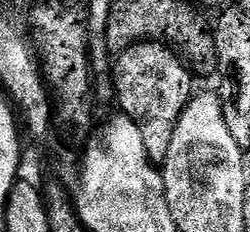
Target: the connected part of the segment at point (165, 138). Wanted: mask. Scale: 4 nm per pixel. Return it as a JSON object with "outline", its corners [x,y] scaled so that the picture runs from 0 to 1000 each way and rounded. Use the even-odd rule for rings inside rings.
{"outline":[[[592,172],[532,190],[464,259],[472,470],[488,496],[544,526],[596,690],[620,711],[656,711],[708,517],[780,405],[776,323],[736,254],[656,177]]]}

